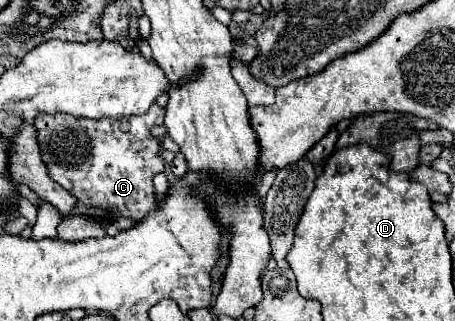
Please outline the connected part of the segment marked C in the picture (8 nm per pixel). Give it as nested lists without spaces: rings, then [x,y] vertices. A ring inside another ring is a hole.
[[[153,104],[145,114],[131,118],[71,118],[67,114],[55,114],[55,118],[39,118],[35,122],[37,142],[41,146],[41,158],[49,168],[49,174],[65,190],[77,196],[79,204],[73,214],[117,220],[121,216],[141,222],[155,210],[153,176],[165,172],[161,158],[161,144],[157,138],[149,138],[153,124],[163,124],[165,110]]]

